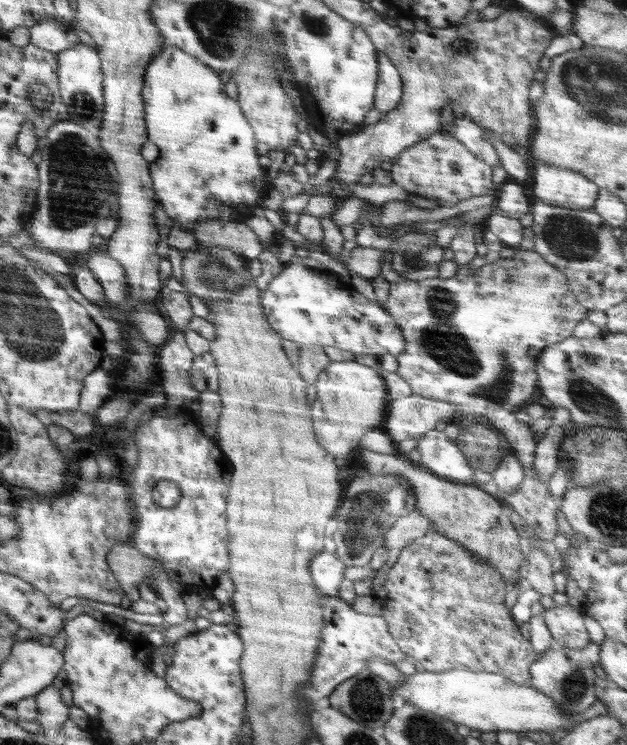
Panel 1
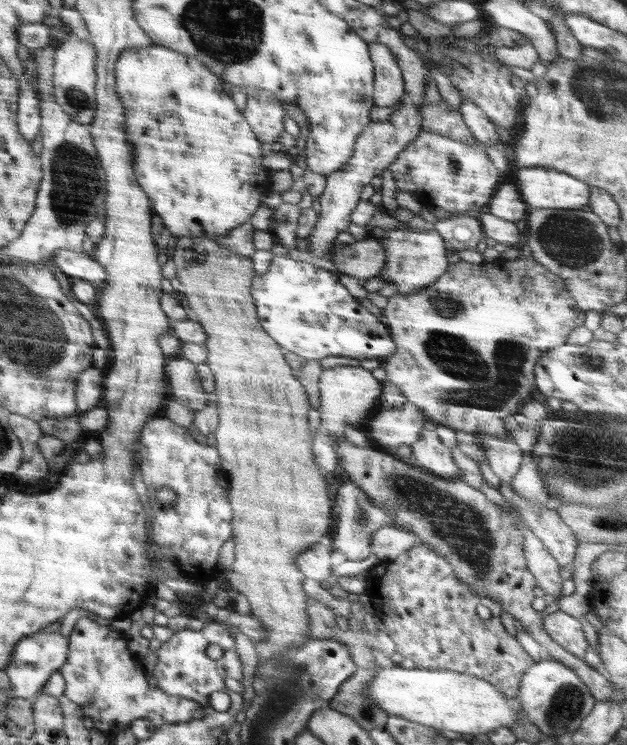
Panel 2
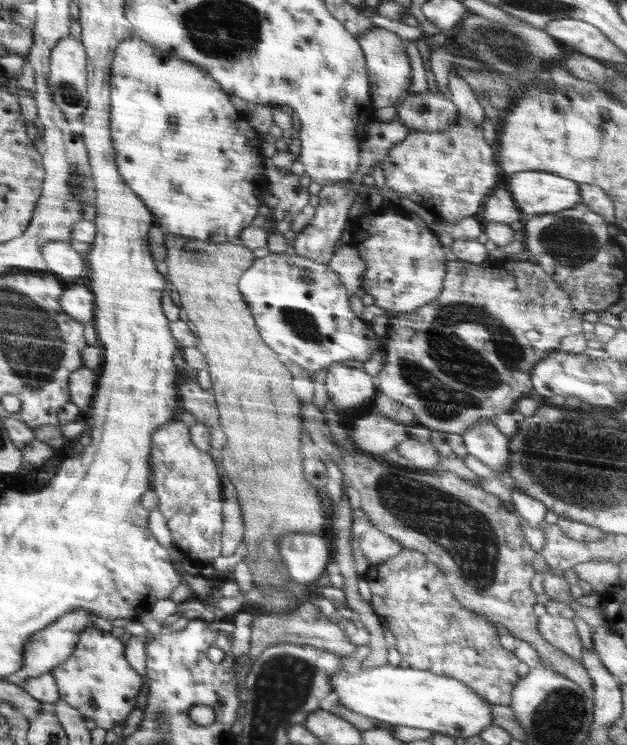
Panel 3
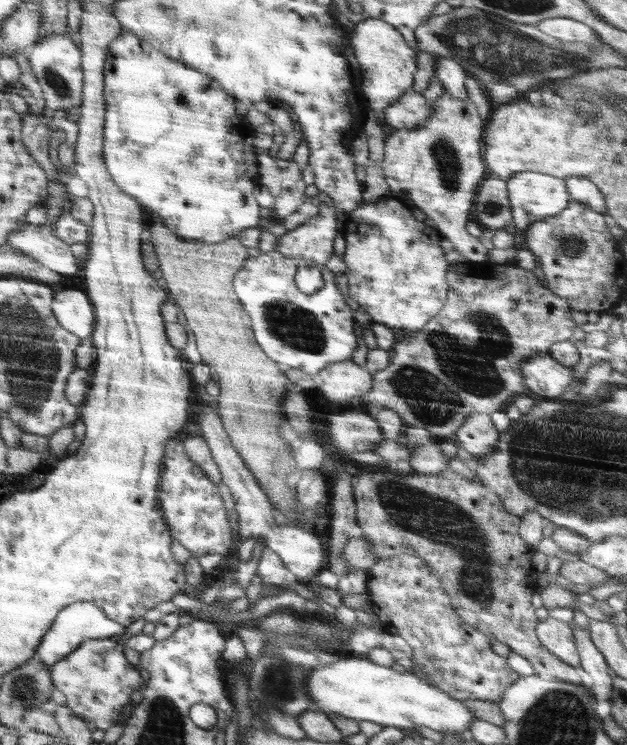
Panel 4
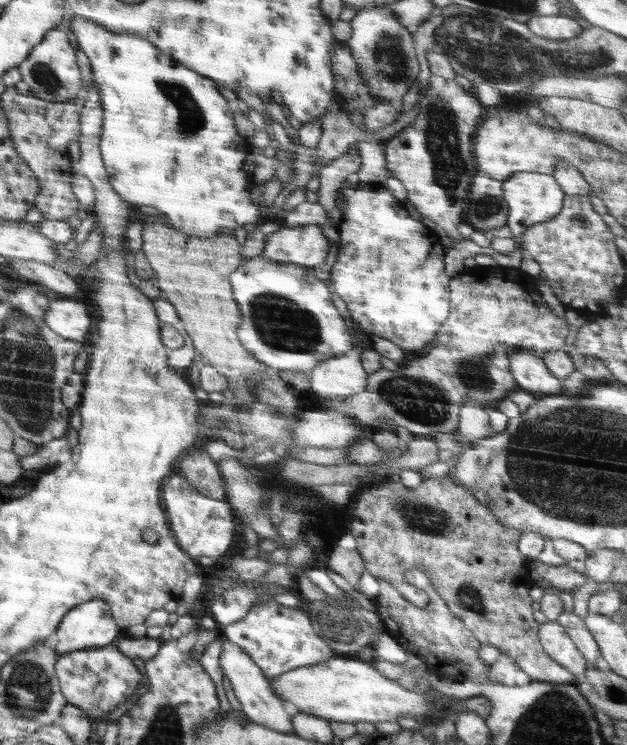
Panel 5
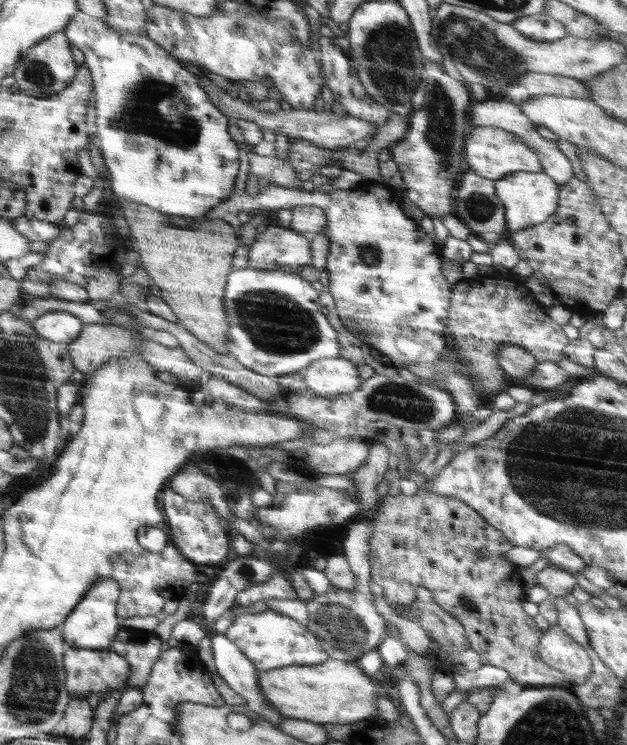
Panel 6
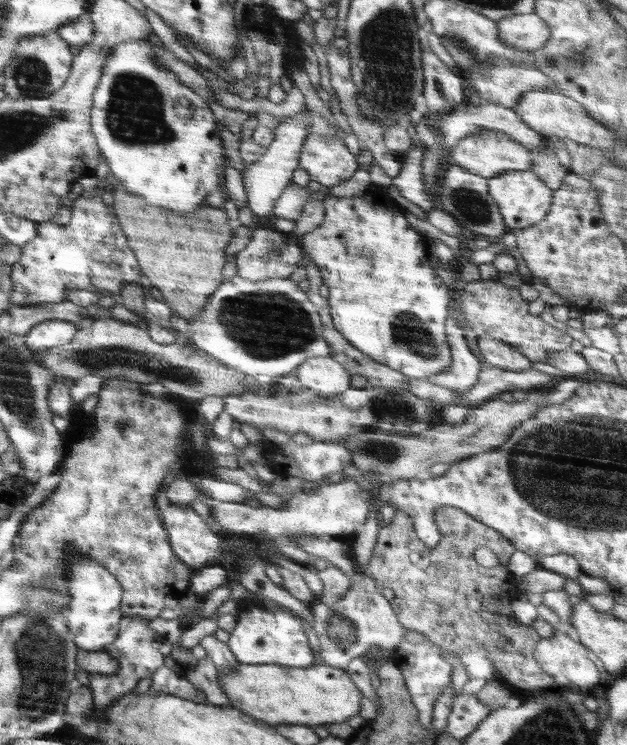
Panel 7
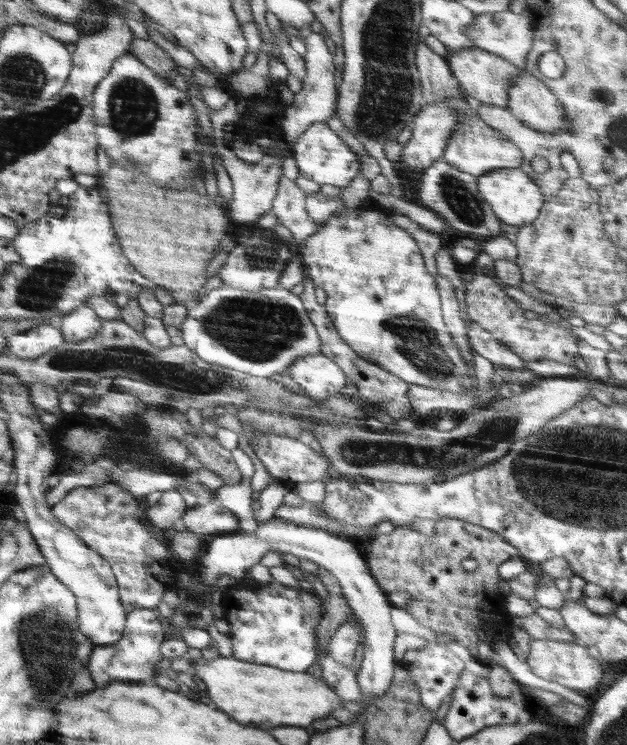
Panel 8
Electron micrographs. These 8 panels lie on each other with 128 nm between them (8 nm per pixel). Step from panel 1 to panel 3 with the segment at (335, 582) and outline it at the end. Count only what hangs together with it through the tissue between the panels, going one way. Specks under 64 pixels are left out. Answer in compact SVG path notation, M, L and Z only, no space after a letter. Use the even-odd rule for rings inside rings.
M313 533L282 538L279 552L292 580L314 586L332 567L332 548L322 533Z

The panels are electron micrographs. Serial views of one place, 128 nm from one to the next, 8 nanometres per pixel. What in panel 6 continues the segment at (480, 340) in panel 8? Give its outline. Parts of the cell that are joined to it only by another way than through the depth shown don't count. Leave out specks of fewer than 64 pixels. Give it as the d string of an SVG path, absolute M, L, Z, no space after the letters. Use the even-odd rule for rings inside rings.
M500 346L496 352L496 361L514 379L532 376L536 364L539 363L535 355L519 346Z

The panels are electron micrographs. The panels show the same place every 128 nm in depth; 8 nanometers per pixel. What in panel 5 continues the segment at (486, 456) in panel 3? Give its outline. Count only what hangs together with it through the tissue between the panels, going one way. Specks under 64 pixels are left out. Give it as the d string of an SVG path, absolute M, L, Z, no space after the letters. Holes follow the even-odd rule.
M476 402L462 404L457 430L462 434L466 446L470 445L474 440L488 438L492 434L492 426L485 407L476 404Z

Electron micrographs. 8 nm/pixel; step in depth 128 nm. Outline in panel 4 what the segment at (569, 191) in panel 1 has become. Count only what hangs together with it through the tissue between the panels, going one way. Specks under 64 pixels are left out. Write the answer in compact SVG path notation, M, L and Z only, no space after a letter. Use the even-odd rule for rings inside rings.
M530 171L516 174L506 180L508 200L512 211L512 222L515 224L514 245L516 250L525 248L524 234L528 227L540 219L551 217L564 210L571 201L570 193L566 189L566 181L548 174ZM522 244L522 246L520 246Z

